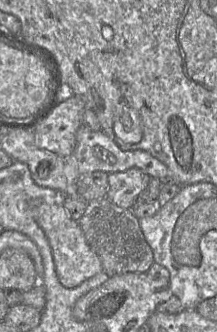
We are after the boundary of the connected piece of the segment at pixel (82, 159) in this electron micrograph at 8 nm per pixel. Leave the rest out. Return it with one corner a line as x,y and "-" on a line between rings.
83,125
77,131
76,146
70,157
74,159
80,176
96,171
107,174
124,172
135,167
143,170
151,178
169,181
167,166
149,152
144,150
124,151
102,131
92,131

